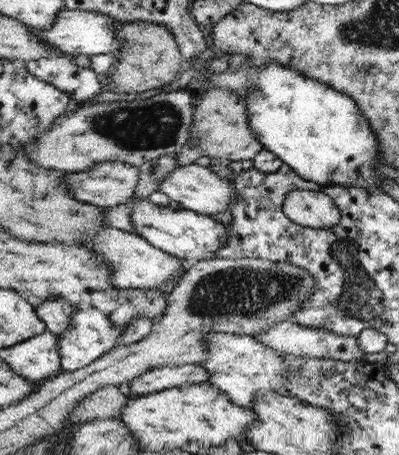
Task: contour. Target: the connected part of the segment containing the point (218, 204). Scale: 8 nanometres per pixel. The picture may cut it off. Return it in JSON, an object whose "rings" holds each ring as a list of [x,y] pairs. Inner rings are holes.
{"rings":[[[195,162],[186,166],[180,165],[170,173],[166,173],[158,184],[157,191],[167,194],[170,201],[179,202],[184,209],[210,216],[218,212],[229,212],[234,199],[238,199],[238,190],[234,188],[234,184],[230,184],[230,180],[218,176],[211,168],[202,167]]]}

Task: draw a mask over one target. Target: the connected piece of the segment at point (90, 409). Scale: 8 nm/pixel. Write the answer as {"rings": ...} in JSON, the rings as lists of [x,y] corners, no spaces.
{"rings":[[[120,386],[100,387],[78,403],[71,415],[72,424],[82,425],[94,419],[119,418],[129,398]]]}

